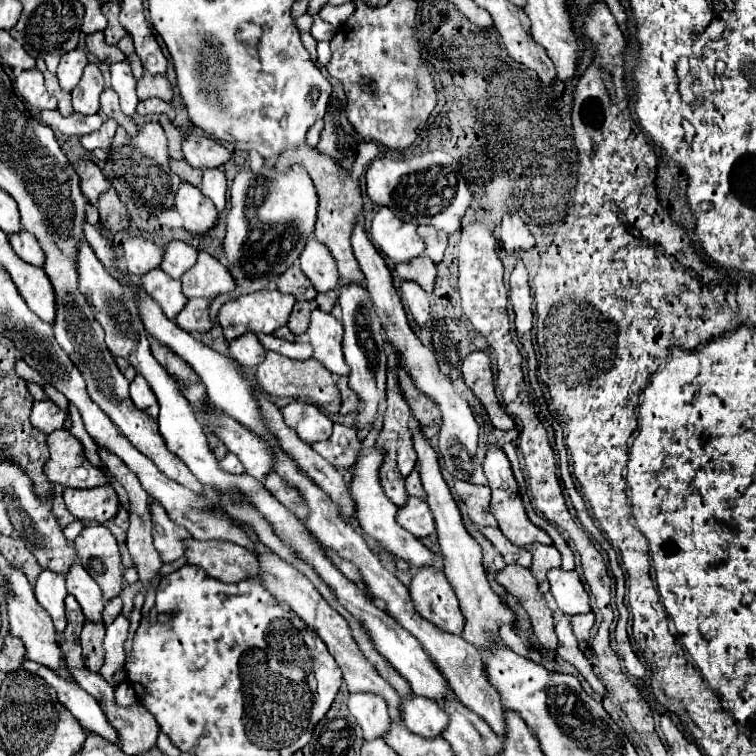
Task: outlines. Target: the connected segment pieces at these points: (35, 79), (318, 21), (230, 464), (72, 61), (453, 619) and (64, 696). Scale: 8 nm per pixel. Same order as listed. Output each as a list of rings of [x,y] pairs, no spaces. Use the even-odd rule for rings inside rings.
[[[39,69],[21,71],[21,75],[15,79],[17,91],[21,97],[35,109],[57,109],[57,101],[53,95],[47,93],[43,83],[43,73]]]
[[[313,15],[313,27],[311,27],[311,35],[317,41],[331,41],[335,35],[335,27],[327,21],[323,21],[319,15]]]
[[[227,453],[225,459],[219,461],[219,467],[225,471],[225,473],[231,473],[231,475],[241,475],[245,469],[243,469],[243,463],[233,455],[233,453]]]
[[[73,49],[61,57],[55,75],[59,79],[59,85],[65,91],[71,91],[79,83],[81,73],[83,73],[83,65],[87,65],[87,57],[79,49]]]
[[[437,567],[419,569],[409,583],[411,597],[415,601],[415,609],[433,621],[439,629],[461,635],[463,631],[463,613],[459,609],[459,599],[449,585],[445,573]]]
[[[25,661],[23,667],[39,677],[43,677],[55,691],[57,697],[63,705],[67,705],[67,709],[73,713],[73,717],[85,727],[91,729],[93,733],[99,733],[101,737],[107,737],[109,741],[117,741],[117,733],[115,729],[109,725],[101,705],[97,703],[95,697],[91,697],[89,693],[85,693],[77,683],[73,681],[63,681],[57,673],[53,673],[51,669],[47,669],[45,665],[39,665],[35,661]]]

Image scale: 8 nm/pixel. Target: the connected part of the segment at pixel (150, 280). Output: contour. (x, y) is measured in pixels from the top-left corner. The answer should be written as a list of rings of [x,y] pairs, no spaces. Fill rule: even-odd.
[[[153,269],[141,277],[141,287],[161,305],[163,313],[173,321],[175,315],[185,307],[187,297],[181,291],[181,281],[169,277],[163,269]]]

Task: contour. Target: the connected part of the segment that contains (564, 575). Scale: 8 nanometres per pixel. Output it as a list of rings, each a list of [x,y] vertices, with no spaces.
[[[559,567],[559,569],[551,569],[547,577],[551,583],[551,593],[557,601],[557,607],[565,615],[579,615],[579,613],[591,611],[589,595],[583,589],[583,583],[577,571],[563,571]]]

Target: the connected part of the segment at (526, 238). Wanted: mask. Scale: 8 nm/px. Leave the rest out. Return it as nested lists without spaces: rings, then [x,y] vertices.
[[[505,215],[501,223],[501,243],[507,253],[531,251],[535,247],[535,239],[529,233],[529,227],[519,215]]]

